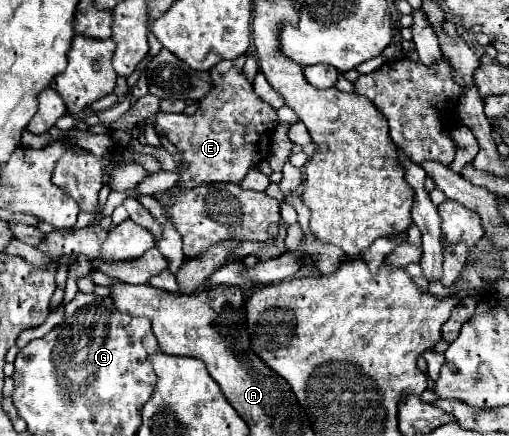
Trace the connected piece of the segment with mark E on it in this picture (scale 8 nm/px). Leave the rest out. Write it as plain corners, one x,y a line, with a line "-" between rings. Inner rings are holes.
246,55
220,61
210,69
214,89
206,99
200,100
196,115
188,117
184,113
176,115
164,111
154,115
156,133
174,143
184,153
184,165
188,165
188,169
178,171
182,177
178,187
196,187
206,181
240,183
252,165
268,157
270,135
278,125
278,117
268,103
256,99
252,83
242,75
244,61

